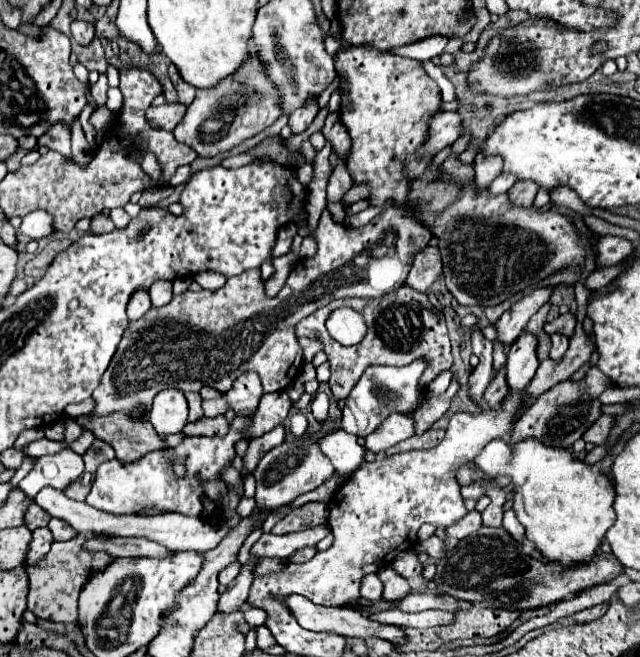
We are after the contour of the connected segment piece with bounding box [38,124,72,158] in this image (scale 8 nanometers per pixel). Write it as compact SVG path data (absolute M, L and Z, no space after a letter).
M62 124L50 128L48 134L38 140L38 144L46 146L50 150L56 150L64 158L72 158L72 152L70 152L70 130L66 126L62 126Z

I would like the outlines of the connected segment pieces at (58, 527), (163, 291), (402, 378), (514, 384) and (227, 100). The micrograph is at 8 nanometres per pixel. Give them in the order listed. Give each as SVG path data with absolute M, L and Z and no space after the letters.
M52 518L52 520L50 520L48 528L52 530L54 540L66 540L66 538L74 538L74 536L76 536L74 528L70 528L70 526L68 526L68 522L62 522L62 520L56 520L56 518Z
M156 280L150 286L150 300L154 306L162 306L172 300L172 282L170 280Z
M418 360L410 366L370 366L366 374L358 380L358 384L352 388L350 396L346 398L344 410L342 410L342 424L346 424L346 432L354 436L368 436L372 434L390 414L394 412L408 412L414 410L422 402L422 394L418 390L420 374L424 372L426 362Z
M524 332L506 354L506 382L510 392L524 390L536 374L538 358L536 358L536 338Z
M250 58L234 78L226 78L218 90L198 90L194 102L188 106L186 116L174 128L174 138L192 150L198 156L208 158L220 152L228 152L240 142L260 134L264 128L278 120L278 106L274 106L274 90L258 66L258 58Z

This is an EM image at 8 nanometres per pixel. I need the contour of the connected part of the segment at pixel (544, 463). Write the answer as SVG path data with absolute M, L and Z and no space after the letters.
M496 438L474 458L474 462L492 478L512 476L512 482L516 486L514 488L514 512L518 514L518 520L526 528L526 538L530 542L534 542L534 546L540 550L544 562L558 562L558 564L562 564L562 568L568 568L572 564L590 562L596 556L598 546L602 544L608 528L616 522L616 514L612 508L614 488L610 486L606 476L596 474L592 470L592 466L588 466L580 460L574 460L570 450L554 450L554 448L542 446L540 442L534 442L534 440L520 442L518 446L512 448L510 442Z

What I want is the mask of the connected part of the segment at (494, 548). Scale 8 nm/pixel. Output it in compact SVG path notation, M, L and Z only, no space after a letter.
M482 526L478 532L462 538L440 562L436 562L436 574L432 582L442 590L442 594L456 600L502 610L528 610L554 604L596 584L610 582L622 572L624 570L618 566L614 556L606 558L606 554L598 554L590 566L578 566L578 570L566 570L566 574L558 574L554 566L546 566L542 560L524 556L520 552L520 544L504 528Z

